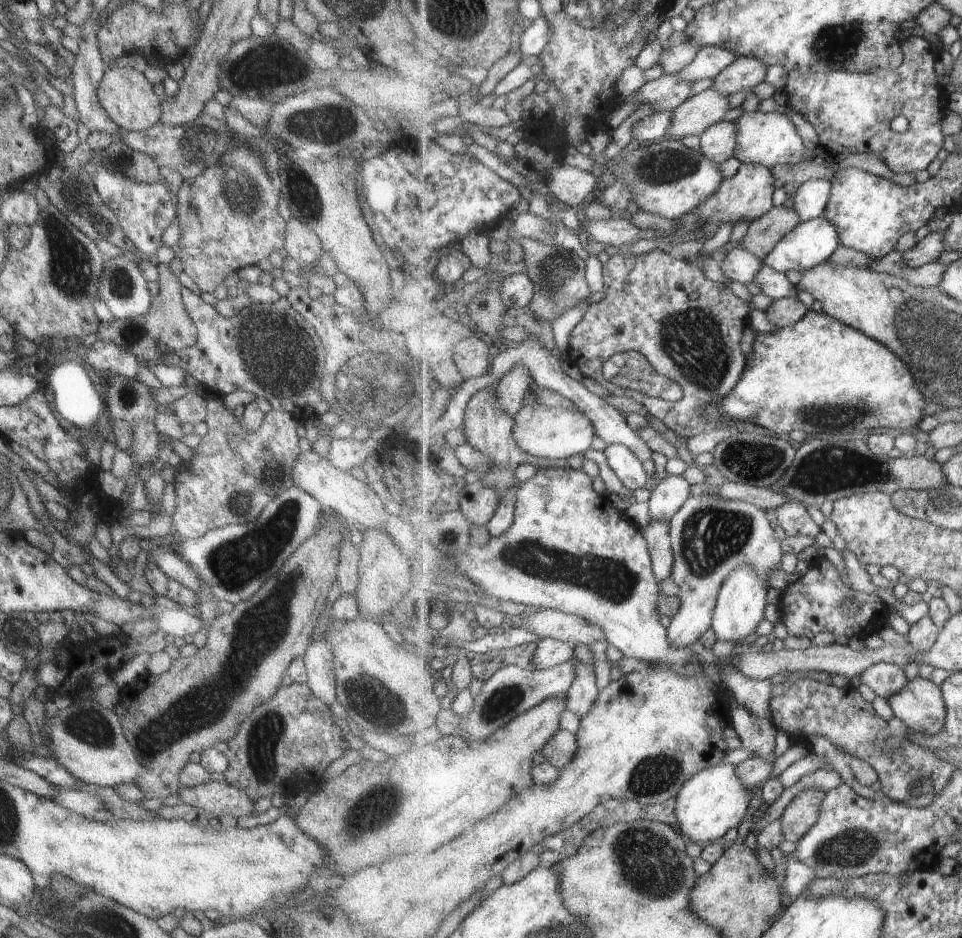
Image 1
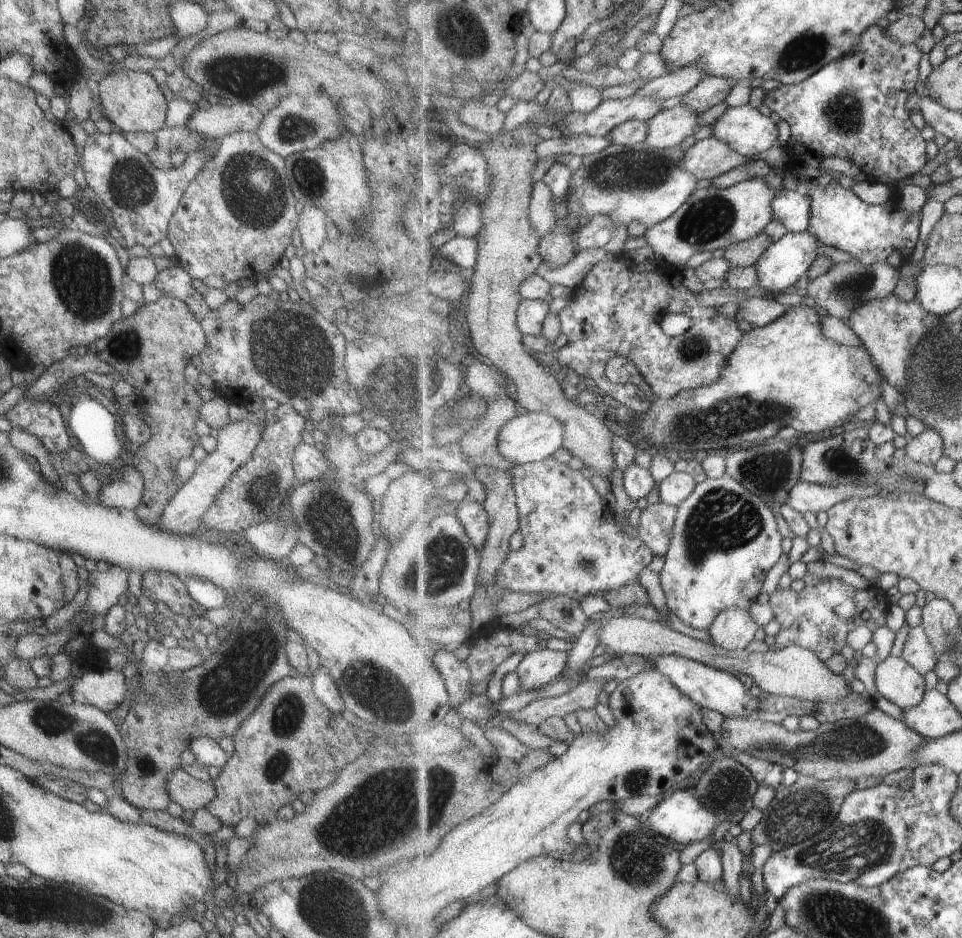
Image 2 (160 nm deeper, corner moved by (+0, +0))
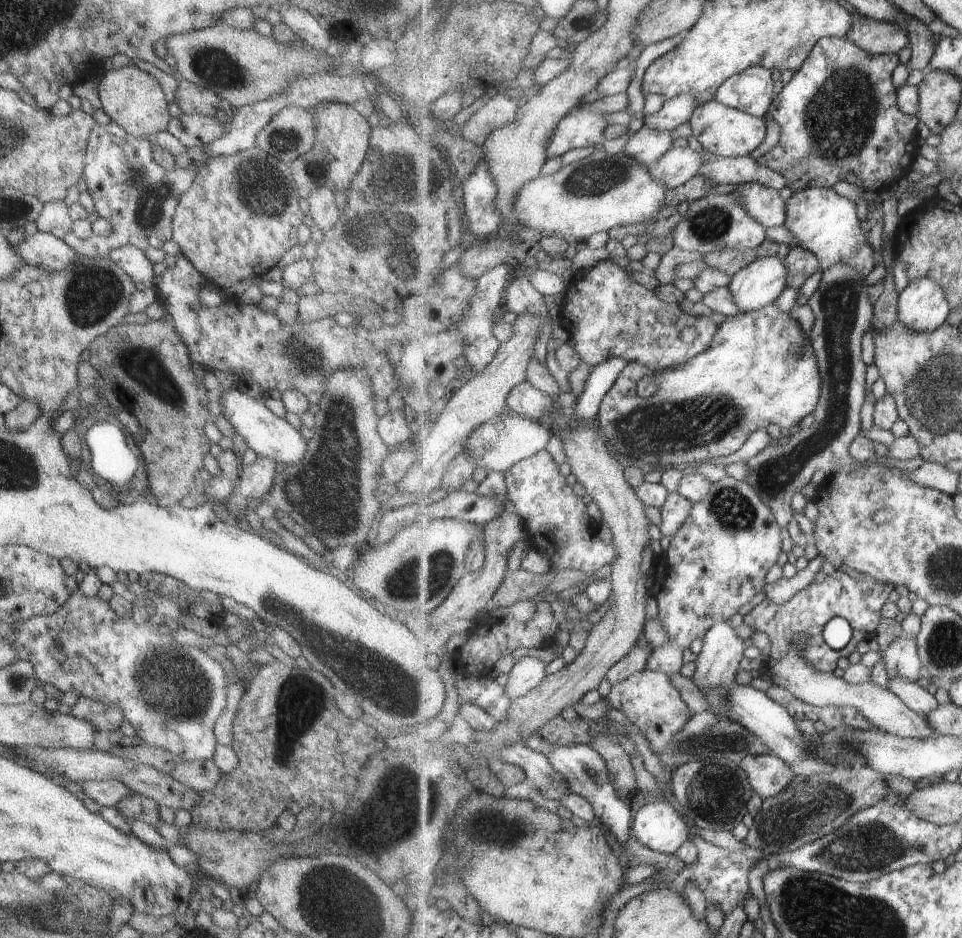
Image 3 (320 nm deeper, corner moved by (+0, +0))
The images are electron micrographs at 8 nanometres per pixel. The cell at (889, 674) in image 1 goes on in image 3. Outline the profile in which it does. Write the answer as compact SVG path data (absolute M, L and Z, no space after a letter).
M905 677L889 678L886 687L894 692L905 704L908 704L915 712L929 716L937 710L939 702L929 690L919 684L907 680Z

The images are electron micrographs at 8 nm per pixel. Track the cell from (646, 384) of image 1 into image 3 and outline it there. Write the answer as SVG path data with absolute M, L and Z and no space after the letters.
M767 305L756 311L741 313L732 317L726 317L715 333L714 340L710 349L698 354L694 360L687 361L686 365L675 365L666 371L661 371L658 376L658 389L650 397L643 398L638 393L638 384L652 374L652 370L641 364L640 362L629 361L625 368L618 374L614 385L608 390L608 393L603 397L600 411L598 412L595 423L598 422L598 430L606 439L609 452L618 456L623 461L634 462L640 464L658 464L660 470L675 469L681 464L699 464L711 458L725 458L728 454L735 454L749 438L751 432L755 432L758 428L767 428L769 424L777 424L783 433L792 433L799 429L799 422L807 416L813 414L816 409L819 397L821 394L822 378L818 358L816 357L812 342L808 340L812 336L812 332L805 332L802 329L802 324L792 318L790 312L779 312L775 306Z

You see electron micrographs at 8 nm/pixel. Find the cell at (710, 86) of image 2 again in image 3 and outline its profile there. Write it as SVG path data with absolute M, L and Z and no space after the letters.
M685 93L674 99L665 100L663 106L652 115L645 117L645 123L657 132L671 132L683 122L689 122L697 105L698 97Z

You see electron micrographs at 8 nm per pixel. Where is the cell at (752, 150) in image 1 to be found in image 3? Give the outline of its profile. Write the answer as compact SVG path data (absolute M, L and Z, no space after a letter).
M715 98L697 107L689 120L691 131L705 152L722 157L745 157L757 150L767 138L764 117L747 114Z

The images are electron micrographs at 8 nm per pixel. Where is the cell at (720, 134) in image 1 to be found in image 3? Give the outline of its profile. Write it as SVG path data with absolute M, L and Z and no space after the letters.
M672 147L651 167L652 179L669 189L683 186L687 180L699 175L708 156L709 153L705 150L701 156L688 147Z

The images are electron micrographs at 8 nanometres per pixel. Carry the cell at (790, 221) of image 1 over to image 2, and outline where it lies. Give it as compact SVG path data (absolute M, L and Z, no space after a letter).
M765 232L755 238L729 245L724 256L732 267L754 267L763 253L774 243Z

